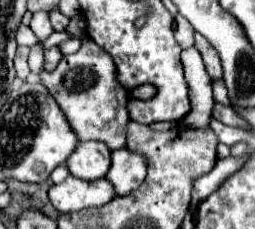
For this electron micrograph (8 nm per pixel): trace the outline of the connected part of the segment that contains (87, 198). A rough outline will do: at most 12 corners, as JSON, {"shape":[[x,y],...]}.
{"shape":[[74,176],[48,190],[62,212],[104,206],[114,198],[108,180]]}

